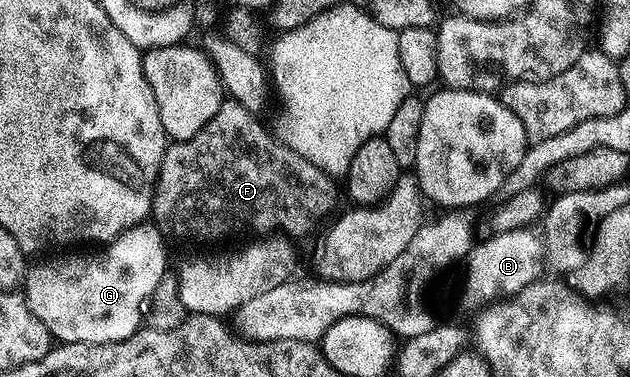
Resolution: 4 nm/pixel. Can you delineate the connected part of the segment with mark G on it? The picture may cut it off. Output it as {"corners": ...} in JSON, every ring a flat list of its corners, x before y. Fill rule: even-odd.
{"corners":[[151,222,128,227,122,232,125,233,117,237,116,240,114,237,114,239,100,251,104,251,100,256,67,256,71,254,63,254,60,255,63,256,60,260,47,260,44,264,32,263,30,267,28,267,27,276,21,285,22,294,27,299,27,305,31,313,50,330,52,337,54,337,56,341,62,342,63,344,116,344,139,331,141,325,144,323,145,305,150,301,152,294,157,290,161,278,168,275,169,272,169,268,167,268,167,248,163,245,165,236,164,233,160,232,158,227]]}

